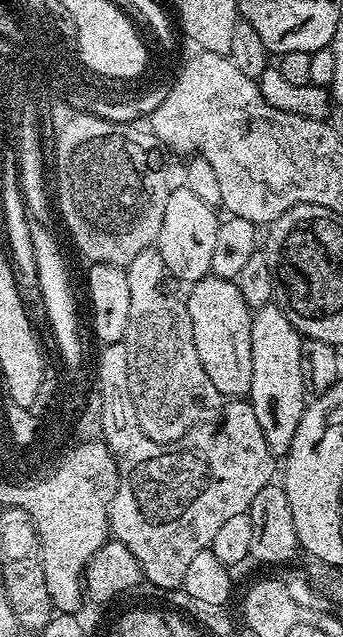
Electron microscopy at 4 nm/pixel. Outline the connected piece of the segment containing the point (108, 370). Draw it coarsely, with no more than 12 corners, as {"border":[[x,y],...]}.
{"border":[[124,342],[100,350],[112,538],[184,584],[279,463],[247,401],[151,441]]}

